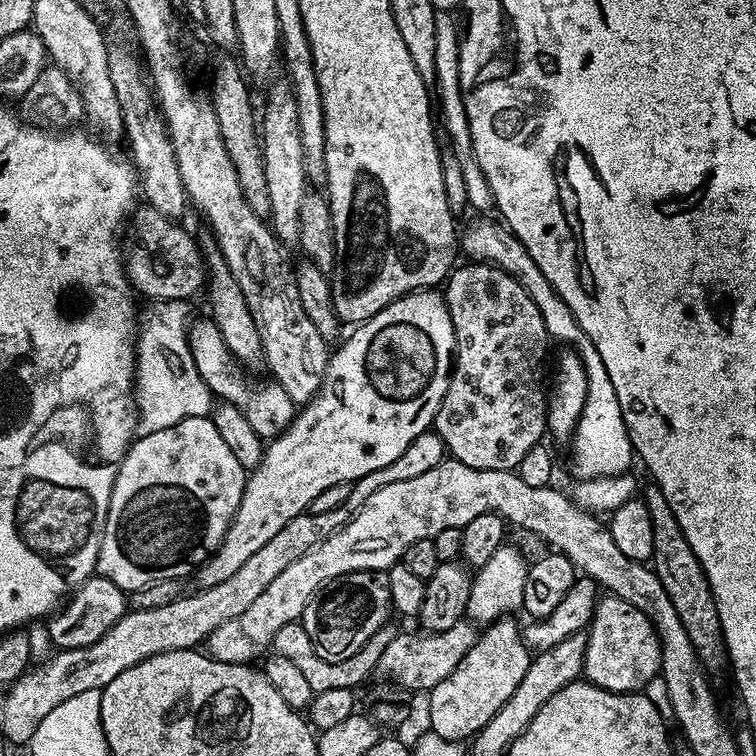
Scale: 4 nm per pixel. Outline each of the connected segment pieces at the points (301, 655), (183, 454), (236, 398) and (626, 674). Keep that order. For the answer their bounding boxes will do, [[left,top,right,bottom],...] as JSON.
[[271,622,397,693],[96,416,246,594],[188,319,294,442],[584,594,660,693]]

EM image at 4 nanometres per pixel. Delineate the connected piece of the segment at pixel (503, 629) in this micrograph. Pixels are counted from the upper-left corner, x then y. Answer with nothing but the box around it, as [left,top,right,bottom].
[427,618,533,741]

